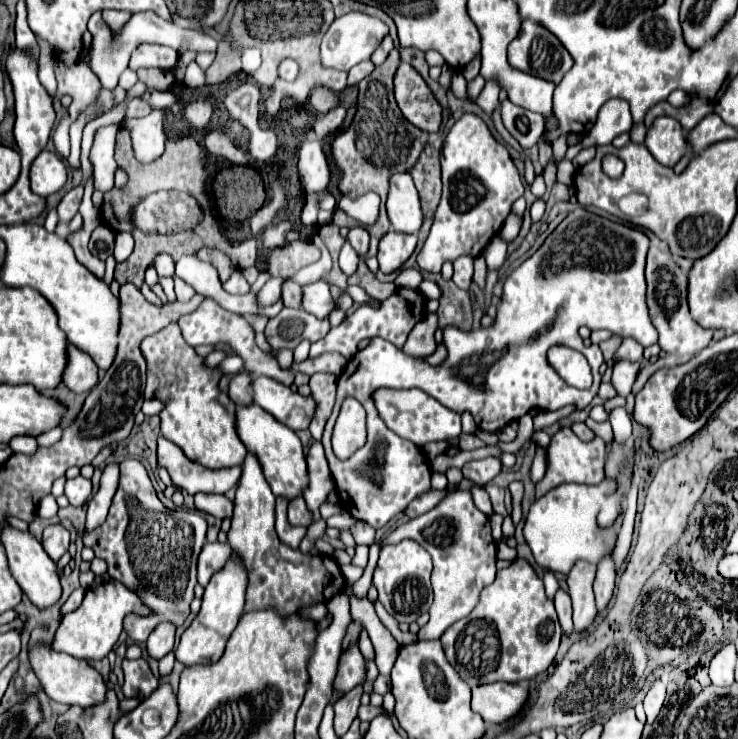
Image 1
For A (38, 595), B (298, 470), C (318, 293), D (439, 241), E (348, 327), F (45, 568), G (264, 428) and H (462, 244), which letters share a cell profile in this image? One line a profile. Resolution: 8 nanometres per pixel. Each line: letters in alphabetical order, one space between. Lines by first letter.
A F
B G
C
D H
E

